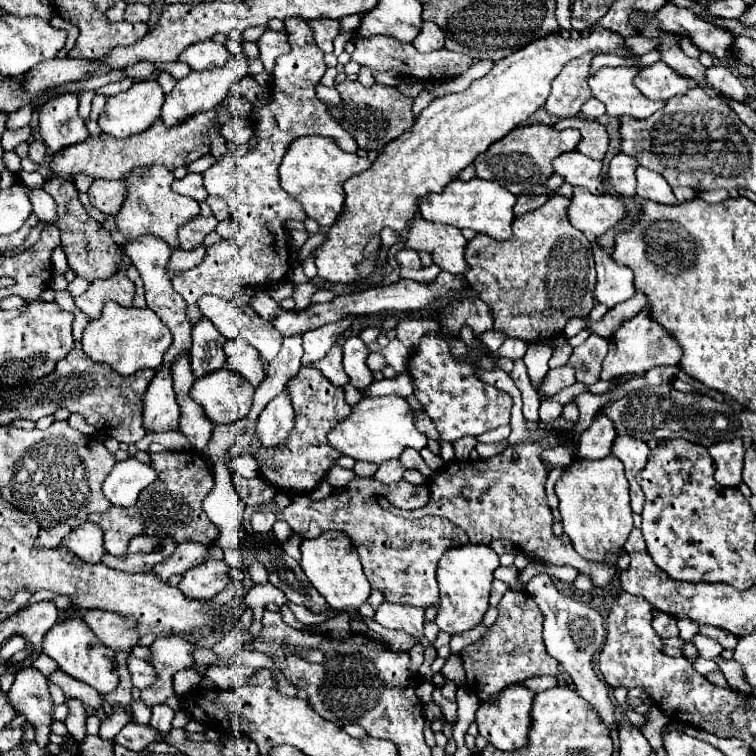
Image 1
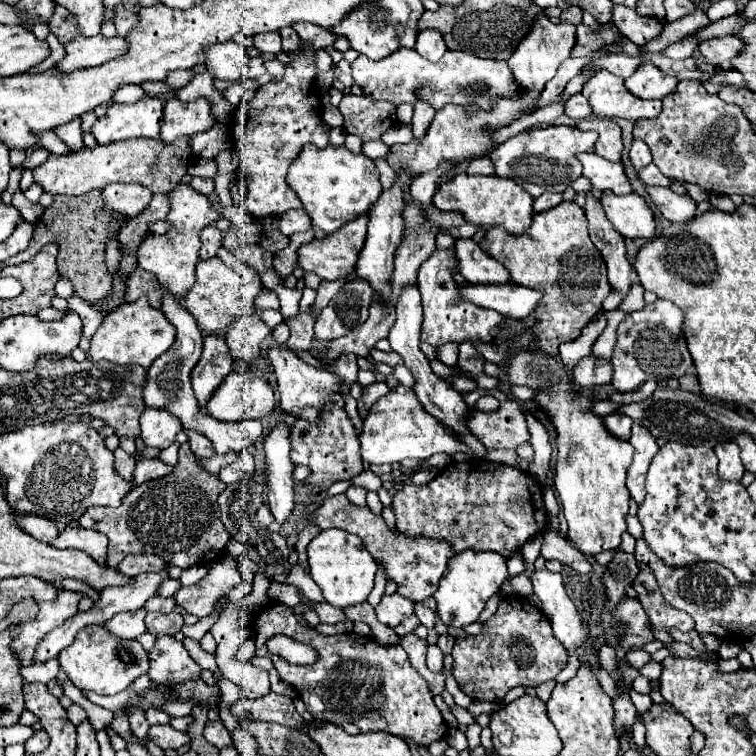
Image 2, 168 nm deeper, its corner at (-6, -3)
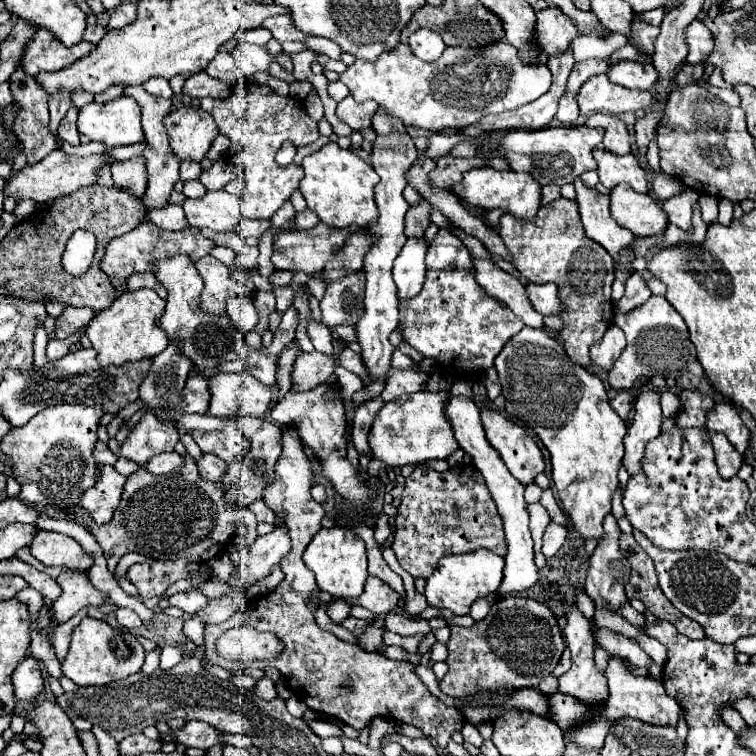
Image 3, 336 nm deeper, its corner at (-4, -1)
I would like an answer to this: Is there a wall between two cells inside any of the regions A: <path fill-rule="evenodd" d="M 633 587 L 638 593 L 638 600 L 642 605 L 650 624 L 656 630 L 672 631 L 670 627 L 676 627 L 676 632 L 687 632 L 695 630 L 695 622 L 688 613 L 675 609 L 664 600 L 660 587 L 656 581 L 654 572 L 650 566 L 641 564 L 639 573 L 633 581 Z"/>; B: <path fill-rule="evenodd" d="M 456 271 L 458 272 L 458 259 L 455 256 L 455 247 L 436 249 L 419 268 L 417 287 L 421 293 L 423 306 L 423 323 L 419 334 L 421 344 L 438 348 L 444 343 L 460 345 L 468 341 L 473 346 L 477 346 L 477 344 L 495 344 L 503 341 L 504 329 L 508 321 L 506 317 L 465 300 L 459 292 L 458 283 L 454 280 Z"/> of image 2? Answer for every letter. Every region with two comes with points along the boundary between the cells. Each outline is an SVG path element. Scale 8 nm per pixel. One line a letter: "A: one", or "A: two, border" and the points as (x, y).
A: one
B: one

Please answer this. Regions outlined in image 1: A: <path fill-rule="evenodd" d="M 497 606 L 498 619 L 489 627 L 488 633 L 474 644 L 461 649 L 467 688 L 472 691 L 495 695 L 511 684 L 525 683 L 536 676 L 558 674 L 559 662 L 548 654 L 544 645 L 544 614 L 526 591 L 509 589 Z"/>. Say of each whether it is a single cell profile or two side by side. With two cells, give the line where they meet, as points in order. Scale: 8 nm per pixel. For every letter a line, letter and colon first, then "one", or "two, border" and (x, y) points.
A: one

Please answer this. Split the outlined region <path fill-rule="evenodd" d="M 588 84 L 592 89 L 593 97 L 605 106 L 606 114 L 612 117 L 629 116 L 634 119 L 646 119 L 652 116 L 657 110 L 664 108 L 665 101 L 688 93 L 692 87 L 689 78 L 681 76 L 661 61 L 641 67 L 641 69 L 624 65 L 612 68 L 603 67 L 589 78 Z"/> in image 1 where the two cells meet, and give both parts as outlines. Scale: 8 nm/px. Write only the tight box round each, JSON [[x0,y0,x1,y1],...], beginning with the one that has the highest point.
[[635,62,692,101],[588,66,665,119]]

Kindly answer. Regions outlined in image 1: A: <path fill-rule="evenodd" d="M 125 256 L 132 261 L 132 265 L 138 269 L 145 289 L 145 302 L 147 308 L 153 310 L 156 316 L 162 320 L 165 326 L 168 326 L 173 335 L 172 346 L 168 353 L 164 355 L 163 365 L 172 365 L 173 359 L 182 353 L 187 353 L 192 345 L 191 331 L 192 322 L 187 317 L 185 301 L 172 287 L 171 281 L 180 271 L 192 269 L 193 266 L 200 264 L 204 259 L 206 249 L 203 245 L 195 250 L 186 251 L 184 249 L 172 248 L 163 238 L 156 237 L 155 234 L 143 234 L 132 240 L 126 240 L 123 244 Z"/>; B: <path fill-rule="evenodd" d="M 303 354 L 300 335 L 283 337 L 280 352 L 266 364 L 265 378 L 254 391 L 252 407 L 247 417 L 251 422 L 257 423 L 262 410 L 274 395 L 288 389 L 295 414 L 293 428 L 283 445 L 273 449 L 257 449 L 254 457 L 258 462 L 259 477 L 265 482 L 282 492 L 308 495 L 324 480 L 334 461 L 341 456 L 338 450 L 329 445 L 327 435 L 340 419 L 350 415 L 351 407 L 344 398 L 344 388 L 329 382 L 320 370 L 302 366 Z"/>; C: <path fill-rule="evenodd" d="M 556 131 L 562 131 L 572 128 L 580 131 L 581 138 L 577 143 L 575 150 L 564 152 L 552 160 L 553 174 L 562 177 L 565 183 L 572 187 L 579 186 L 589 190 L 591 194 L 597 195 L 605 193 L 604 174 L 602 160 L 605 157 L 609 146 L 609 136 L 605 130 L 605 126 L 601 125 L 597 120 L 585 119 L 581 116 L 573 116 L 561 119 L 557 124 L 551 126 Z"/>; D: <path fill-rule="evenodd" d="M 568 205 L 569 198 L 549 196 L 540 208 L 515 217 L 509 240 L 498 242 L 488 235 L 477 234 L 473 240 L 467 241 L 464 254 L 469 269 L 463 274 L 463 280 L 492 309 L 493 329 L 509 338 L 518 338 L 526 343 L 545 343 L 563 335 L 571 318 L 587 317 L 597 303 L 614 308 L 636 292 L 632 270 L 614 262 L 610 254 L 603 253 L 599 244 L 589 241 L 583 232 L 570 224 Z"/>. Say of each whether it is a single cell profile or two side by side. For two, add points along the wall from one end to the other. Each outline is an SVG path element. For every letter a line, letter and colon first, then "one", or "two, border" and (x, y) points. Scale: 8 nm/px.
A: two, border (174, 249), (166, 264), (166, 274), (170, 281)
B: two, border (302, 366), (287, 382), (286, 388)
C: two, border (575, 148), (579, 153), (601, 161)
D: two, border (593, 242), (592, 258), (596, 279), (592, 292), (597, 302)

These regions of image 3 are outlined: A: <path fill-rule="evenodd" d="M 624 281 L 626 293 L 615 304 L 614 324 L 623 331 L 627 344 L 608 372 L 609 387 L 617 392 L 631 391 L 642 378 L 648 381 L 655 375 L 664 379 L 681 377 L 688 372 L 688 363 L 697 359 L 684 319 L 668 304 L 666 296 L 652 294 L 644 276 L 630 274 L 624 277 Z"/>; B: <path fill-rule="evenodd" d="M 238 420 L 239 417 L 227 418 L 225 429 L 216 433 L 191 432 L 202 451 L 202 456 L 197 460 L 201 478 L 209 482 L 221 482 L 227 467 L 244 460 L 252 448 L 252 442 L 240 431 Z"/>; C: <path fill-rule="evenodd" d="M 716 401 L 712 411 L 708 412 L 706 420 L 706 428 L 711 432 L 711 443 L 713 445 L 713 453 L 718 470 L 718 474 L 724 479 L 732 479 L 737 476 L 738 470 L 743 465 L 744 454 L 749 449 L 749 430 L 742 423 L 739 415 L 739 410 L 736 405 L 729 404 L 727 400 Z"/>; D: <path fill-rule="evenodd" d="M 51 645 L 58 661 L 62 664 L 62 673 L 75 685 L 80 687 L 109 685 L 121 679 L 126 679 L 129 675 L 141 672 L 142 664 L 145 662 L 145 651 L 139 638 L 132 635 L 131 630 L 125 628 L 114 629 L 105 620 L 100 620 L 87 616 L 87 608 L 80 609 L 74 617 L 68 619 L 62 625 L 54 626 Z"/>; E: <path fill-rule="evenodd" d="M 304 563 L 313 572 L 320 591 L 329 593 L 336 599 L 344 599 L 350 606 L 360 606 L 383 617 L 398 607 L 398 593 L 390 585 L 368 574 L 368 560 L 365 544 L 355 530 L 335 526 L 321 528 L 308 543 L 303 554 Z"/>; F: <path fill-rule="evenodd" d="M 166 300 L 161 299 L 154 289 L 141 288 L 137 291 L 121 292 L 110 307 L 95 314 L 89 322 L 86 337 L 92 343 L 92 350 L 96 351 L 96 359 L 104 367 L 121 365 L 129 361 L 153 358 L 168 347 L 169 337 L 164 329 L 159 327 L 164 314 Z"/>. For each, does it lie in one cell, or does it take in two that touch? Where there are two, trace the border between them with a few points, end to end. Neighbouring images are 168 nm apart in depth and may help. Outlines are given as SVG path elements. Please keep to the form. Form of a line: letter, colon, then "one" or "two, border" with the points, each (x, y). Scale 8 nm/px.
A: two, border (652, 295), (632, 310), (615, 314)
B: two, border (202, 452), (212, 452), (221, 458), (227, 466)
C: two, border (712, 433), (714, 431), (721, 432), (743, 455)
D: two, border (86, 615), (71, 630), (67, 652), (60, 661)
E: two, border (369, 575), (365, 580), (363, 591), (358, 596), (346, 600)
F: one

